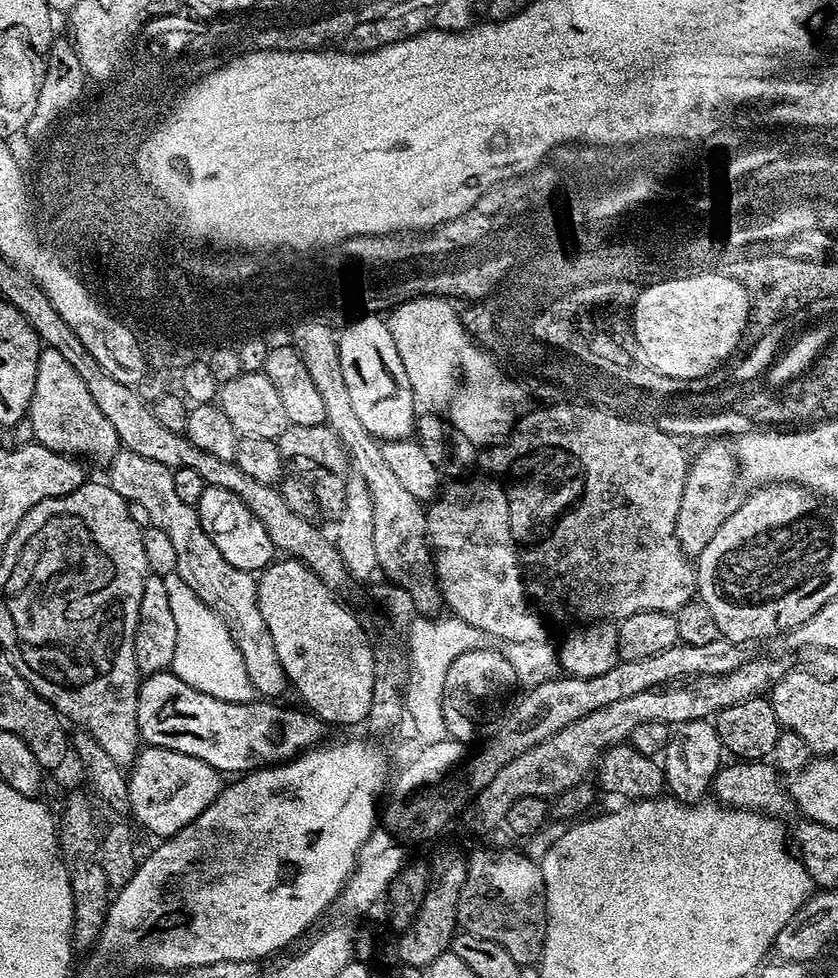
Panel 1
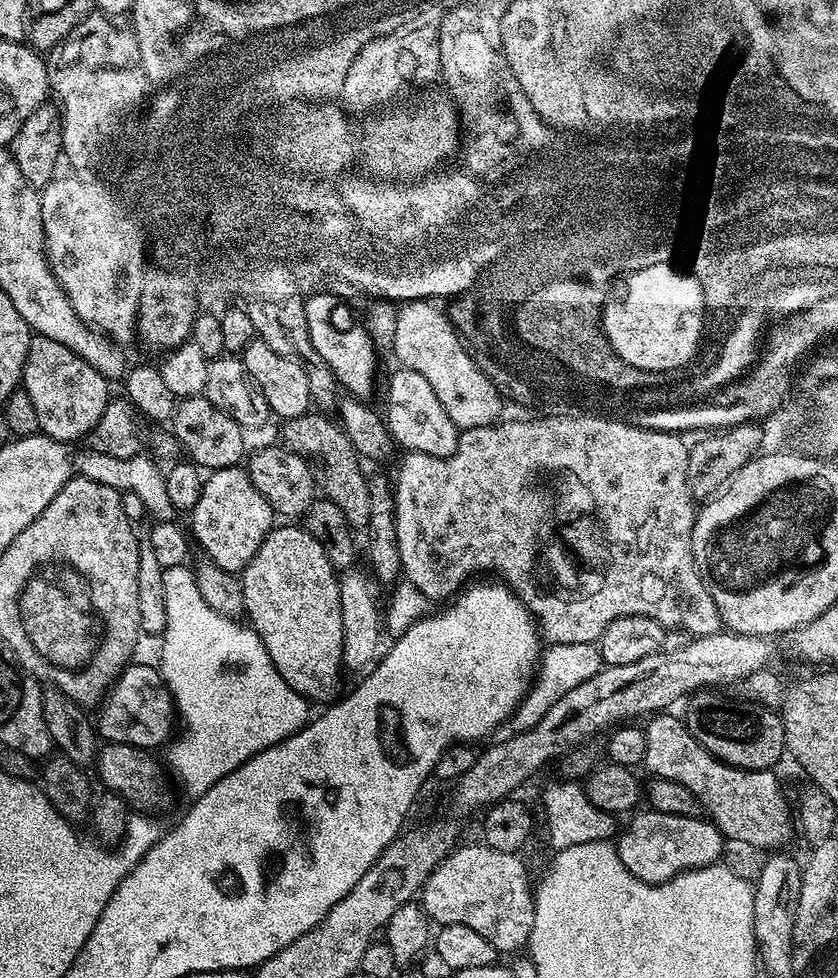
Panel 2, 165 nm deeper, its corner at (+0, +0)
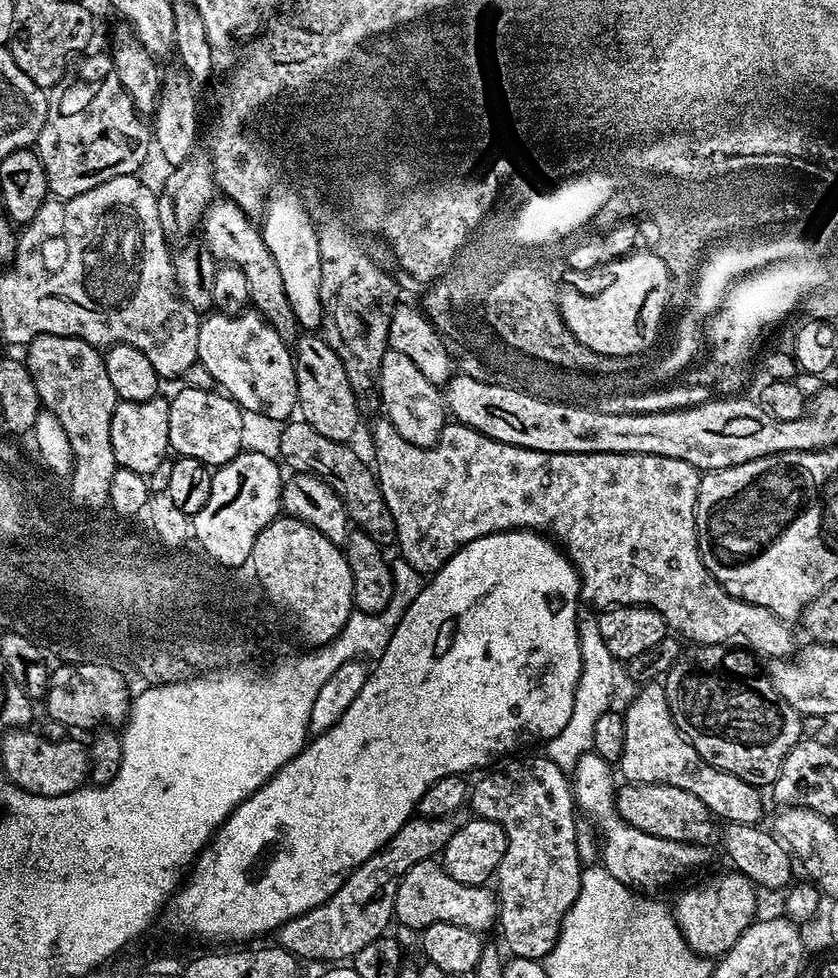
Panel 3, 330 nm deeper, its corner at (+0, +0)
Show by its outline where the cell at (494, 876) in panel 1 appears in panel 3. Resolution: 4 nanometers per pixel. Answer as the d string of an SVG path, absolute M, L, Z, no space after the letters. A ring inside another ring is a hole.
M435 859L423 860L414 866L410 866L408 873L400 879L398 894L394 902L395 919L397 921L401 920L408 928L416 928L415 930L429 928L434 922L450 922L454 926L462 926L463 928L469 928L471 932L484 934L487 933L486 930L491 924L493 927L497 923L499 915L498 897L491 887L454 882L454 878L450 878L447 870Z

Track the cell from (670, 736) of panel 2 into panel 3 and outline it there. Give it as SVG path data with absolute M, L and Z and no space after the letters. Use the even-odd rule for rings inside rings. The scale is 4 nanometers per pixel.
M648 682L632 700L622 715L626 726L626 746L622 746L622 758L618 772L629 784L669 784L694 794L709 810L713 817L730 824L759 825L764 816L764 800L761 789L754 784L742 782L726 770L710 766L694 750L694 746L678 730L676 718L668 709L668 699L663 683Z

